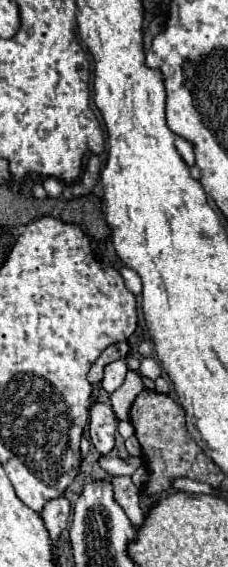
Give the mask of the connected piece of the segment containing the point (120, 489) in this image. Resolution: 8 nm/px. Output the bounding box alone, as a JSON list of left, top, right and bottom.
[112,476,144,526]

